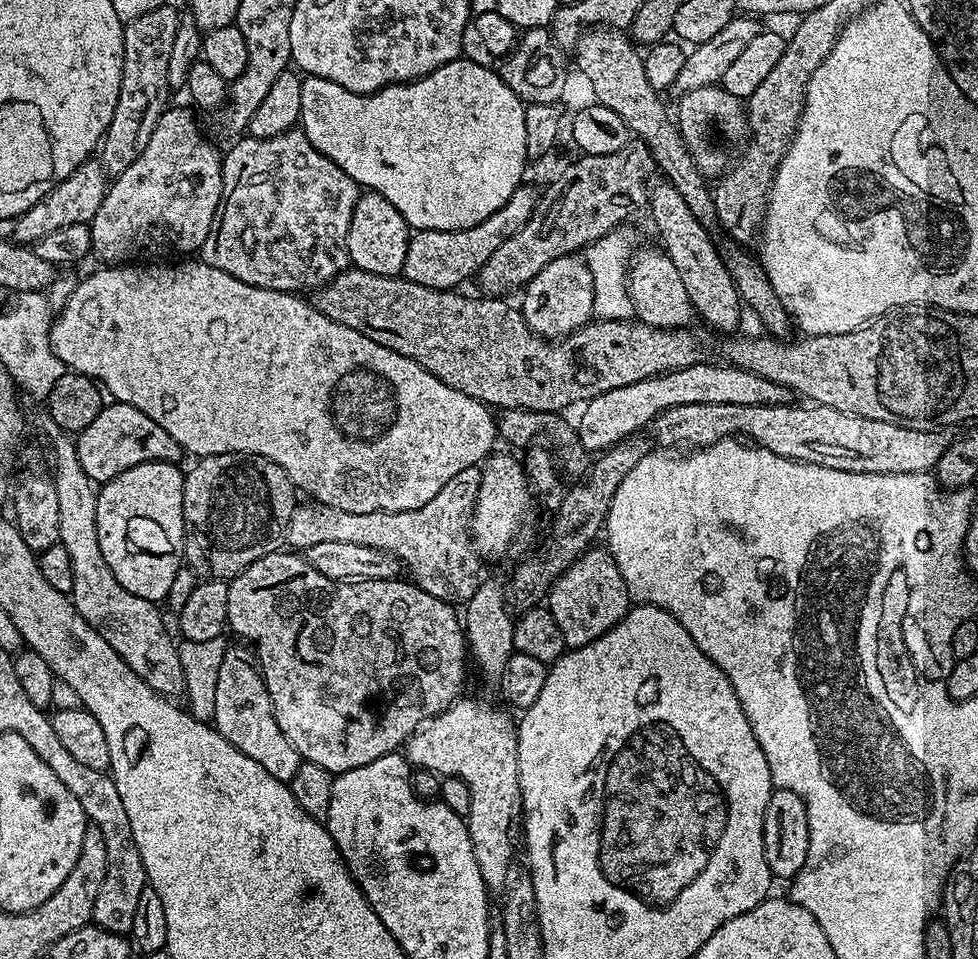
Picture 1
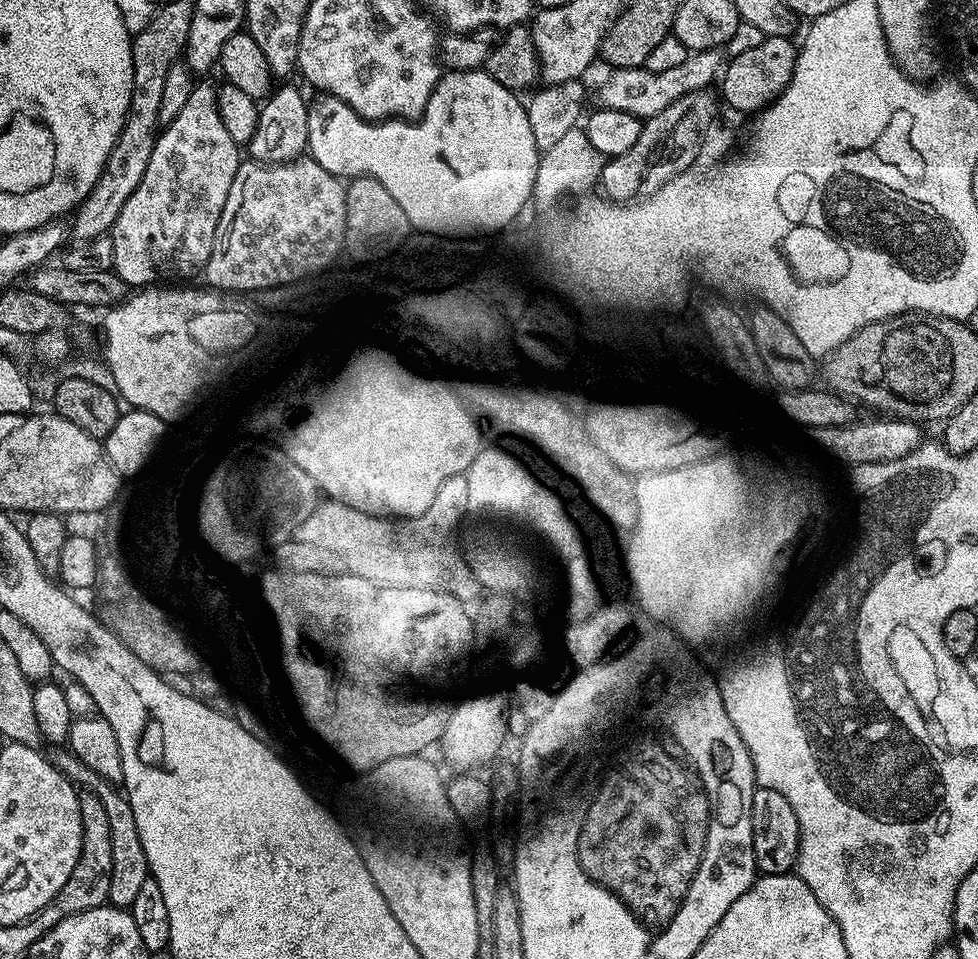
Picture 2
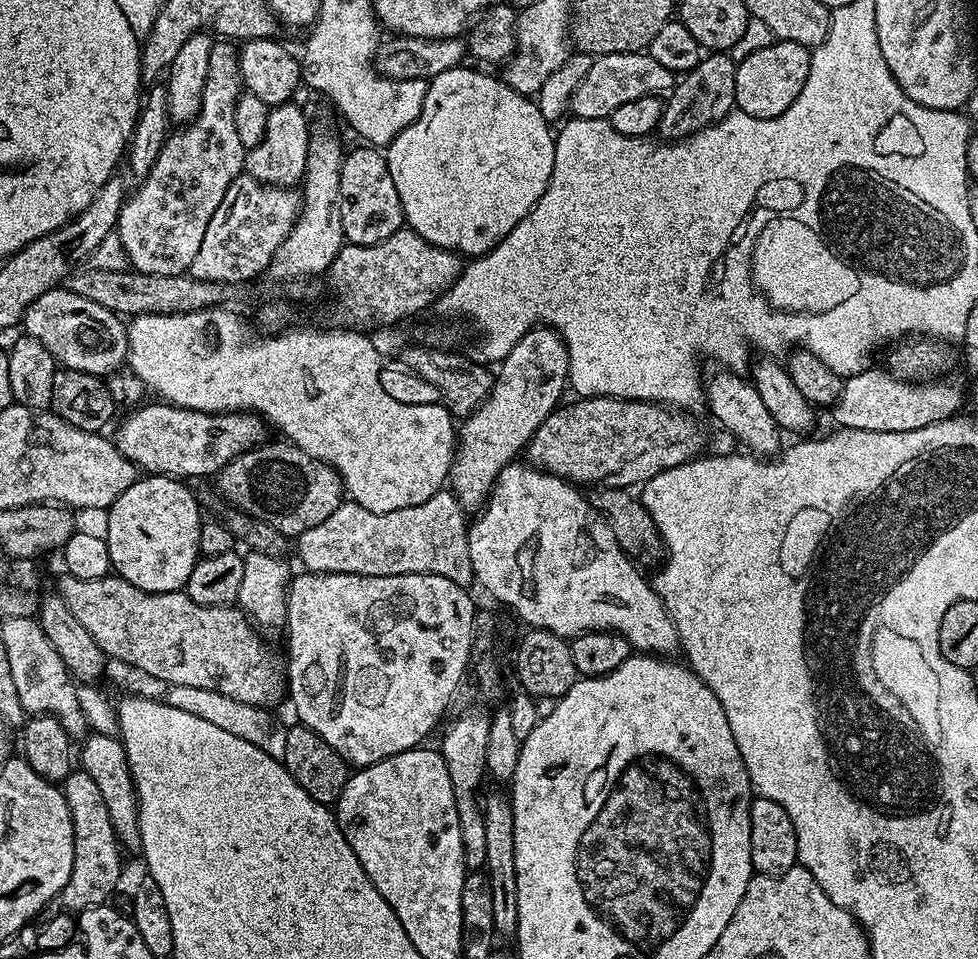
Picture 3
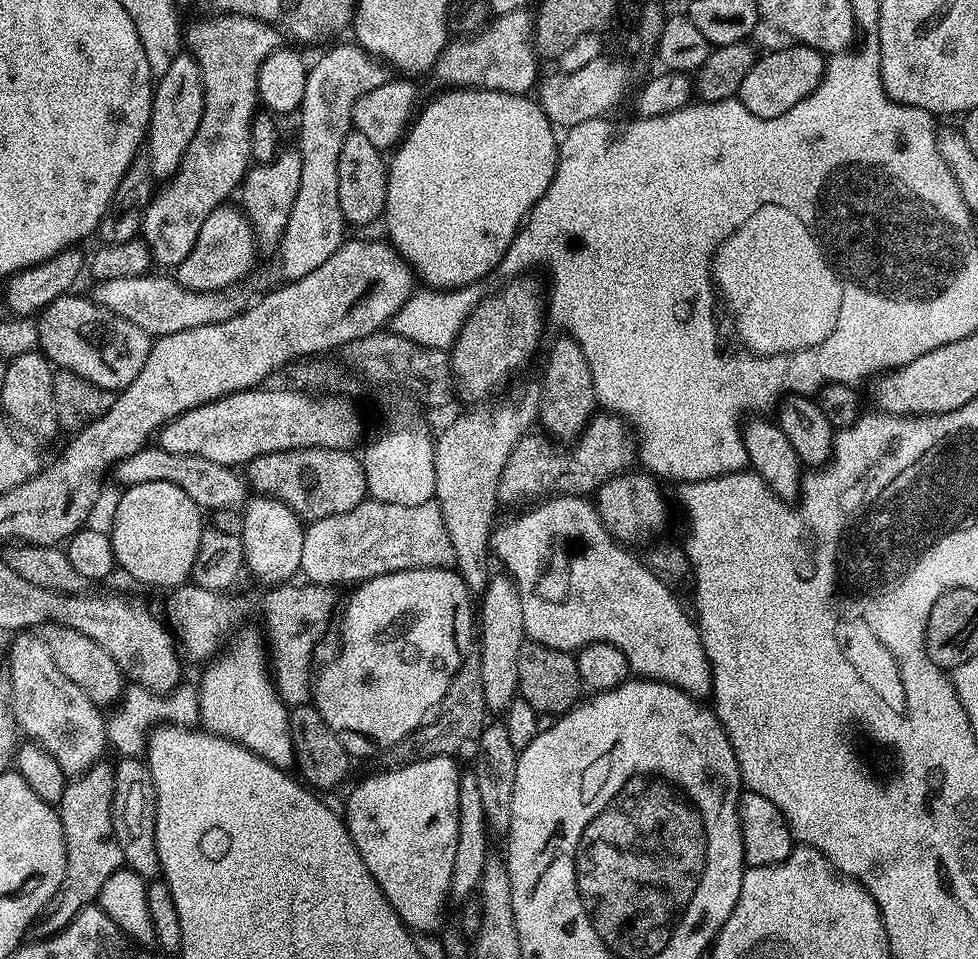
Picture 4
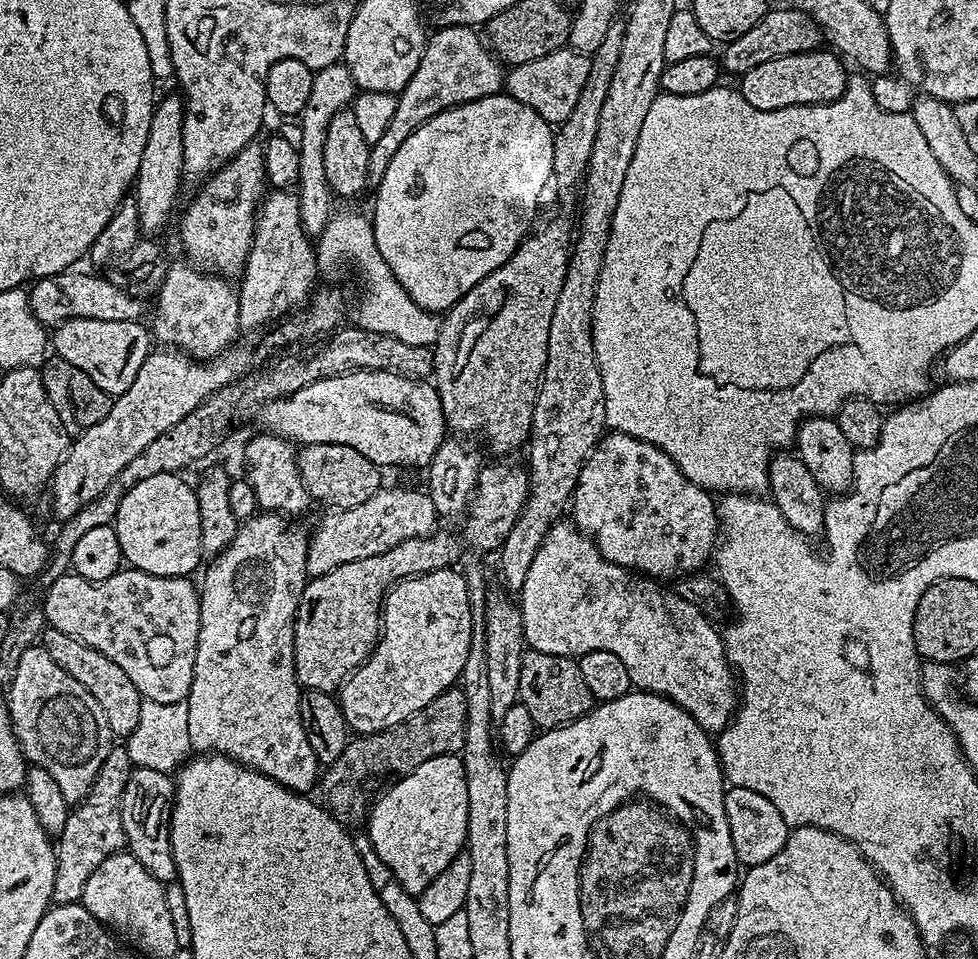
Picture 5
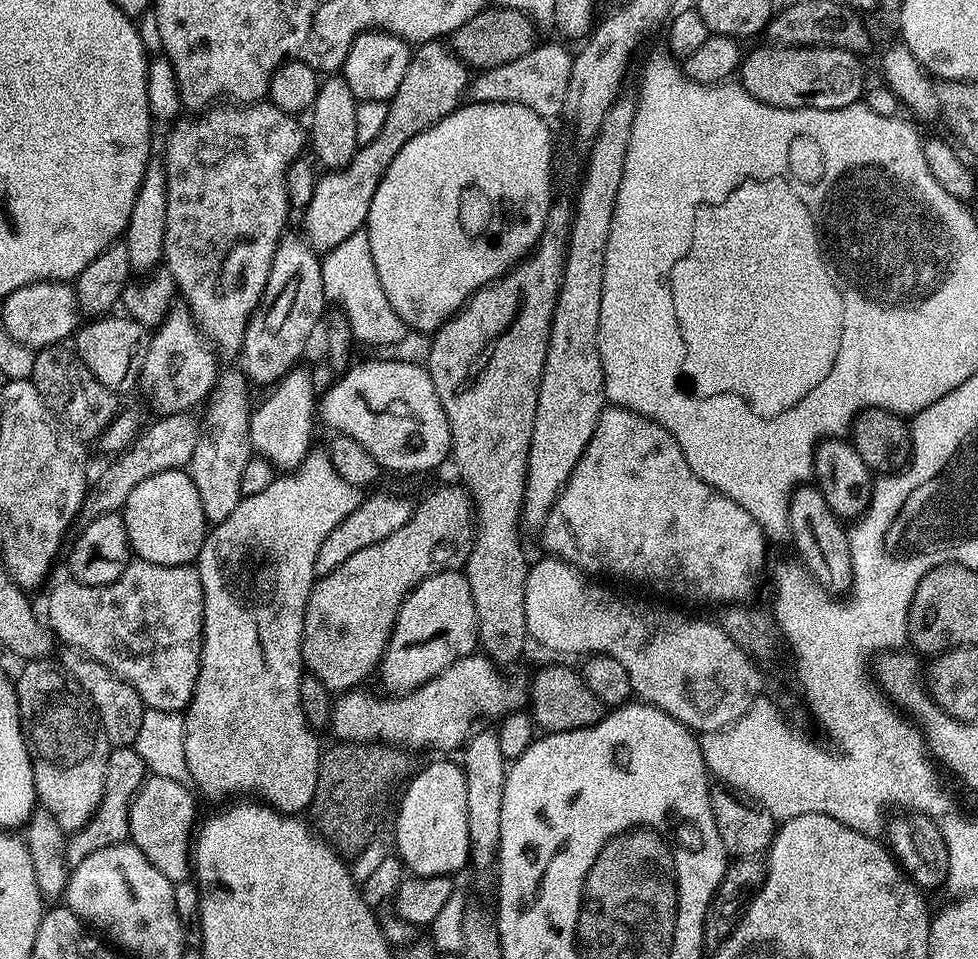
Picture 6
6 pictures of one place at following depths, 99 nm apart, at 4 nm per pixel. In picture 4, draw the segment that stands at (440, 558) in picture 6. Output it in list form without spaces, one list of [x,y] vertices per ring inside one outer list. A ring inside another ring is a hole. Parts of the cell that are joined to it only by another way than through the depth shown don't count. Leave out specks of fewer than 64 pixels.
[[[593,415],[583,432],[571,441],[570,447],[561,446],[543,431],[533,430],[520,439],[514,450],[510,450],[510,458],[506,458],[506,466],[498,482],[498,500],[504,505],[535,501],[553,494],[587,497],[608,480],[629,471],[637,460],[638,441],[631,427],[618,416]],[[289,582],[273,587],[271,591],[269,591],[272,593],[270,593],[269,596],[266,597],[264,600],[264,628],[266,631],[268,631],[268,636],[266,635],[266,640],[267,643],[270,645],[270,668],[271,671],[274,673],[274,683],[276,686],[277,693],[280,699],[283,700],[284,703],[289,706],[309,703],[310,697],[313,695],[314,692],[314,667],[312,668],[312,655],[315,654],[316,647],[318,647],[320,644],[320,639],[322,639],[323,636],[327,634],[328,627],[330,627],[331,624],[333,627],[334,617],[337,615],[338,612],[338,600],[336,604],[337,589],[335,587],[326,584],[309,584],[307,582],[299,582],[300,584],[296,583],[297,582]]]

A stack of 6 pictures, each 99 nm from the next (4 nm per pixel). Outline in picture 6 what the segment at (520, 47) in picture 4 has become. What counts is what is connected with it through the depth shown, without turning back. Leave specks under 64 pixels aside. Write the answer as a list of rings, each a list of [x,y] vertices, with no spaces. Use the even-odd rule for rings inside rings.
[[[431,40],[429,44],[419,45],[413,51],[406,78],[402,78],[402,86],[398,86],[392,99],[387,101],[386,123],[382,125],[378,138],[369,144],[361,144],[347,166],[325,171],[317,179],[314,198],[310,198],[307,208],[302,212],[302,235],[316,253],[334,250],[334,246],[346,242],[350,234],[361,231],[367,225],[370,202],[374,202],[374,190],[378,190],[378,182],[382,182],[390,162],[398,158],[398,150],[402,150],[410,138],[422,134],[422,130],[459,108],[469,87],[470,68],[447,43]]]

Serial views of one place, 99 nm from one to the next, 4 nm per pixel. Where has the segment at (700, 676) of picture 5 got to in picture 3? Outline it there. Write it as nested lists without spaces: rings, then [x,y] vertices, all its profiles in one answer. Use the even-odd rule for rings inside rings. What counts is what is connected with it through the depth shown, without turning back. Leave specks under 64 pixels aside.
[[[524,462],[507,464],[502,474],[498,474],[488,501],[477,516],[479,516],[478,520],[476,522],[474,520],[469,525],[467,540],[467,545],[470,546],[471,566],[476,576],[475,581],[478,584],[481,583],[483,588],[496,599],[509,604],[528,623],[529,629],[541,628],[565,638],[575,638],[582,632],[617,632],[619,636],[624,636],[631,642],[637,653],[651,654],[661,658],[671,657],[672,651],[680,648],[678,630],[666,610],[664,600],[652,587],[649,577],[647,575],[644,577],[636,561],[627,556],[622,546],[618,546],[618,538],[614,538],[614,530],[610,530],[610,526],[600,517],[600,512],[592,508],[587,495],[579,487],[569,483],[567,479],[551,476],[550,473],[541,472],[539,468],[533,468]]]

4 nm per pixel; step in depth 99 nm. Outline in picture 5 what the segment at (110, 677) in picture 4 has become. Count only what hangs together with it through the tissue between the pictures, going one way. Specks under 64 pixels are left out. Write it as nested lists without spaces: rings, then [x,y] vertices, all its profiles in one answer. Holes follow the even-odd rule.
[[[51,626],[45,627],[42,646],[50,654],[50,658],[54,658],[54,662],[58,662],[62,670],[66,670],[66,674],[70,674],[78,682],[82,682],[86,690],[90,690],[94,702],[98,702],[102,709],[106,726],[110,726],[113,737],[127,738],[138,725],[143,704],[138,686],[130,682],[129,676],[116,663],[110,662],[106,654],[98,654],[98,650],[86,646],[86,642],[78,642],[78,638],[70,638],[70,634],[62,634],[62,630],[54,630]]]

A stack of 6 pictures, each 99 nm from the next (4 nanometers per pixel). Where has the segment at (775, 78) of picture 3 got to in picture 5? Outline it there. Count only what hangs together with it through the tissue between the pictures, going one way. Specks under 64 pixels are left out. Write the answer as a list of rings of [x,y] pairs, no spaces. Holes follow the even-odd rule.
[[[824,51],[799,52],[789,56],[779,56],[770,62],[762,62],[762,66],[754,66],[754,70],[739,77],[738,90],[746,98],[746,102],[750,102],[750,106],[758,110],[778,110],[795,104],[828,104],[831,100],[837,100],[844,95],[850,72],[849,69],[844,69],[845,61],[835,51]]]

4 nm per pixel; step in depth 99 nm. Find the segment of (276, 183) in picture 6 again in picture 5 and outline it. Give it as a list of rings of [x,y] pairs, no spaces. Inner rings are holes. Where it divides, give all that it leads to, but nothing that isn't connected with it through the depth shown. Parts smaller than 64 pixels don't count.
[[[259,143],[246,145],[227,164],[221,165],[201,183],[196,197],[184,212],[180,240],[195,267],[225,278],[241,275],[248,261],[256,229],[256,209],[266,195],[264,149]]]

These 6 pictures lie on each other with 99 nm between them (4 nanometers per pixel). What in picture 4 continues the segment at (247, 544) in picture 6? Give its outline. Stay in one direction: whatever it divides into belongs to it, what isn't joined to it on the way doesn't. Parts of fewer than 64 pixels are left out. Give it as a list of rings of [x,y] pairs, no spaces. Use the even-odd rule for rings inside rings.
[[[243,632],[233,635],[227,641],[223,651],[205,667],[209,668],[200,676],[199,723],[203,731],[249,748],[274,767],[291,769],[295,748],[289,728],[289,705],[277,693],[265,641]]]

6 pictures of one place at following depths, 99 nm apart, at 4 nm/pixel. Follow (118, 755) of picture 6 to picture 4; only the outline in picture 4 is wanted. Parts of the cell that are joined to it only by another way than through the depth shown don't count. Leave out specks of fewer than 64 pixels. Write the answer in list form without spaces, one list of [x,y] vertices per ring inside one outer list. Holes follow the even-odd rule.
[[[101,758],[80,776],[71,777],[66,790],[62,790],[58,811],[66,842],[66,874],[52,899],[53,909],[72,908],[73,913],[78,913],[87,904],[96,904],[106,878],[125,867],[122,846],[118,846],[112,821],[115,781],[116,764]]]

